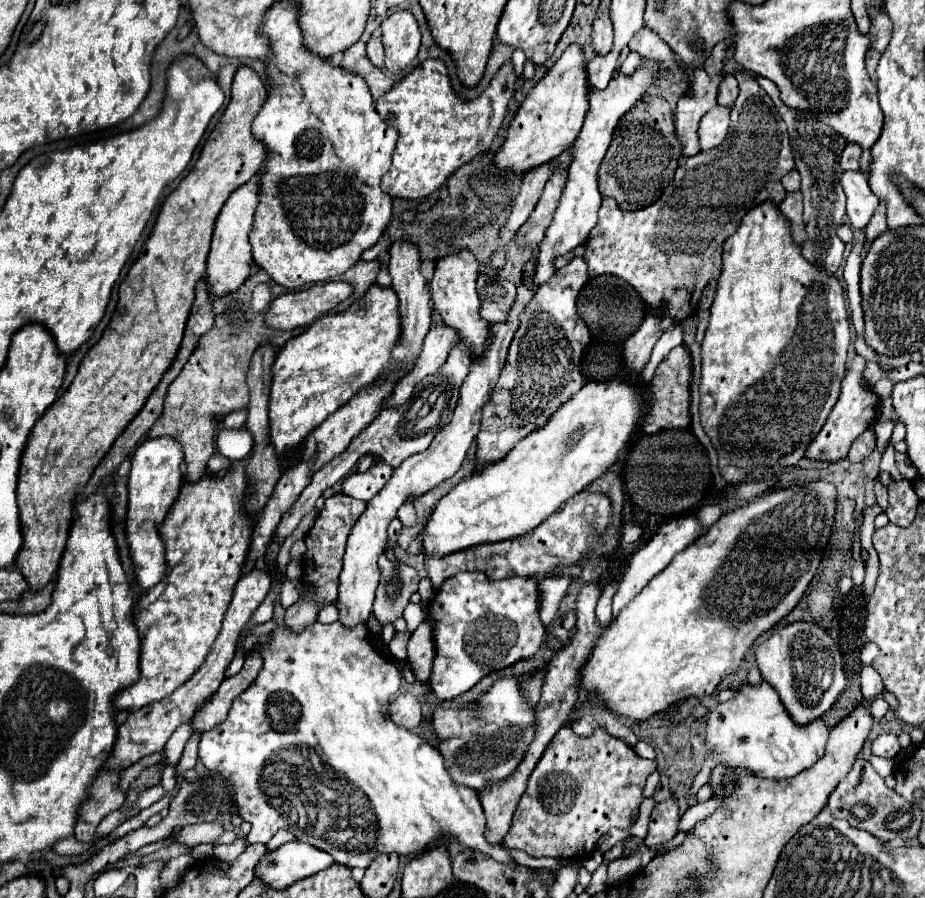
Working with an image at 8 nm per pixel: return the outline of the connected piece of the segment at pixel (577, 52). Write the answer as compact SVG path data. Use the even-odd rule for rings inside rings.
M570 44L554 62L554 66L546 72L546 76L528 92L516 118L508 128L504 144L494 156L496 166L500 166L500 170L512 170L516 174L522 174L568 150L584 124L584 116L588 112L588 94L590 88L584 46Z

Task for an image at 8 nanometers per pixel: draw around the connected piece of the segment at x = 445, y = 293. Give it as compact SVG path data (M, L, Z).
M458 250L444 260L436 260L434 276L430 280L430 294L434 308L440 312L444 324L452 326L460 332L460 338L472 348L474 354L480 354L486 340L488 340L488 322L480 318L480 300L476 292L476 278L478 278L478 260L468 250Z

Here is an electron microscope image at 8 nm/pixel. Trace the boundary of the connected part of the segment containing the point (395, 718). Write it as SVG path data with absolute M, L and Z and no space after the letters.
M398 694L398 698L394 702L390 702L390 708L388 708L388 714L390 714L390 720L402 728L416 728L422 720L422 714L420 714L420 702L414 694Z

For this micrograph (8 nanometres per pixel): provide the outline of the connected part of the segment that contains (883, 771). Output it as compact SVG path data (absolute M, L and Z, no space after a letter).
M876 756L870 758L870 764L874 766L874 770L876 770L882 778L890 776L890 774L894 772L894 766L896 766L894 760L888 760L888 758L876 758Z

